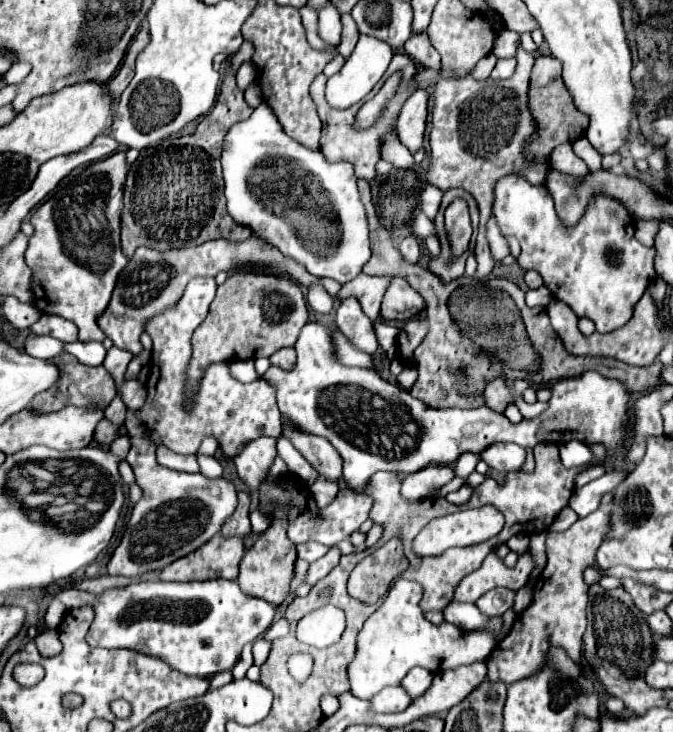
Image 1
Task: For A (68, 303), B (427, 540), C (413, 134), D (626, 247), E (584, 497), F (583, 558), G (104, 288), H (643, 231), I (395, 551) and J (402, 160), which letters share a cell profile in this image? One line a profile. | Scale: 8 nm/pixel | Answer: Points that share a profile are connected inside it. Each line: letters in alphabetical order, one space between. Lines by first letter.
A G
B
C
D
E
F
H
I
J

